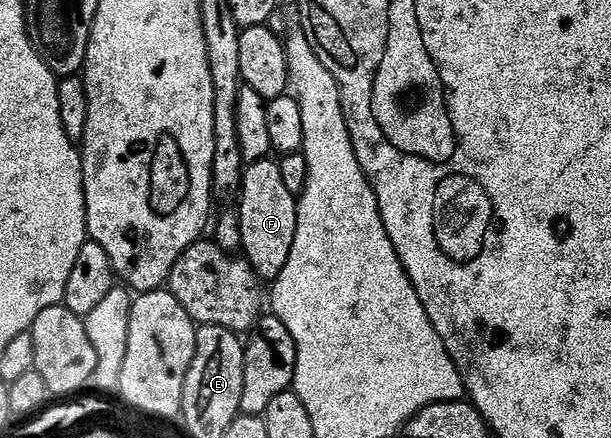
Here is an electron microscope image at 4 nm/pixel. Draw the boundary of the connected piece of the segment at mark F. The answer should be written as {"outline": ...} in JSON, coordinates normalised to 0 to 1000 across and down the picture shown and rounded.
{"outline":[[[445,361],[404,377],[390,438],[394,443],[390,482],[398,587],[427,642],[448,642],[455,626],[462,626],[462,607],[468,607],[468,589],[475,589],[475,562],[481,562],[481,534],[488,516],[488,447],[468,434],[457,372]]]}

